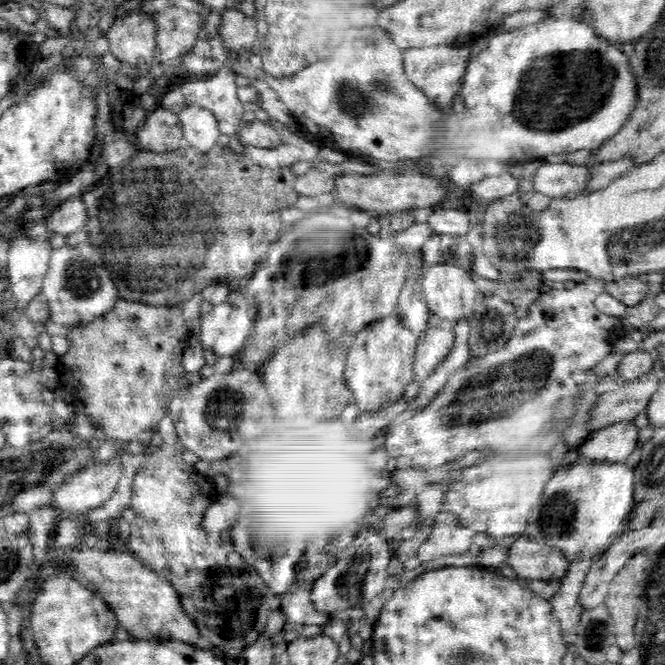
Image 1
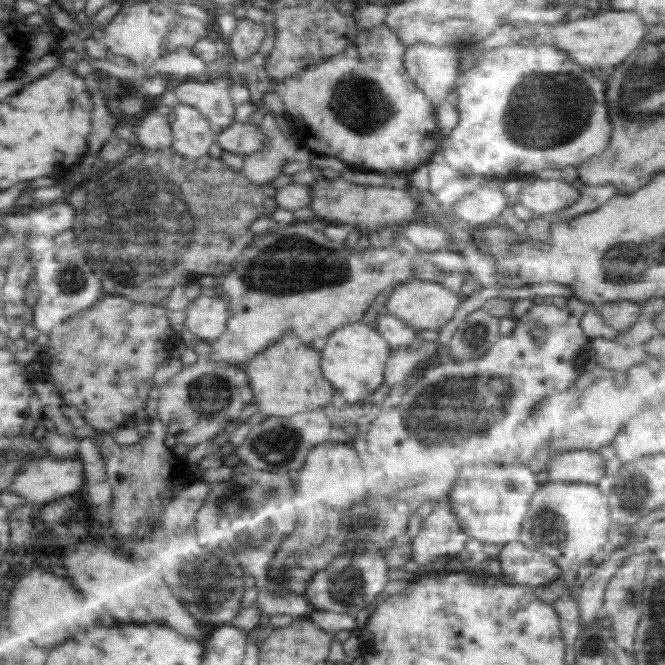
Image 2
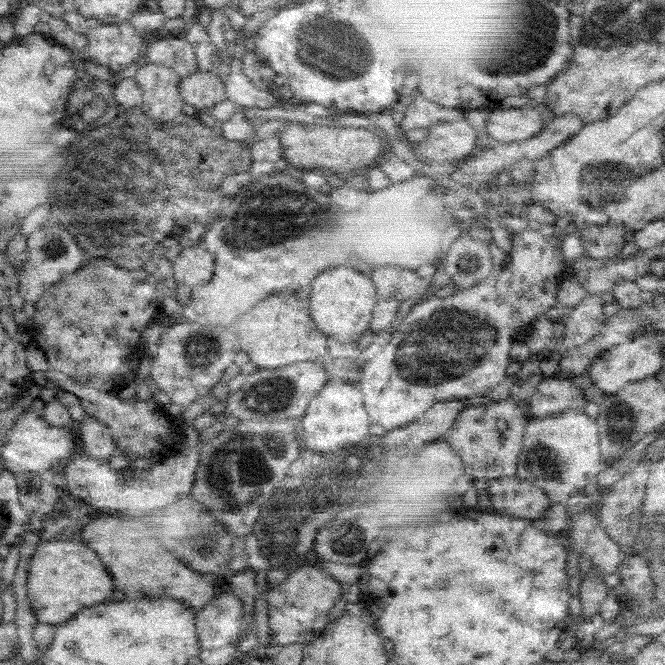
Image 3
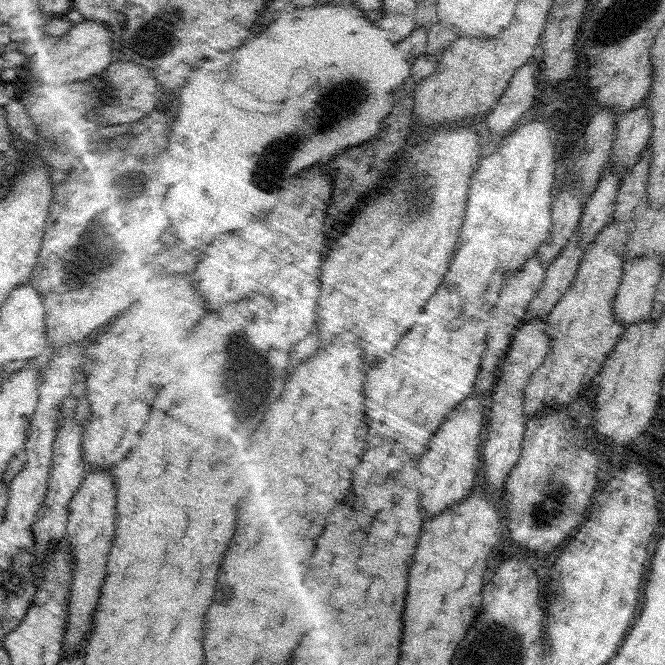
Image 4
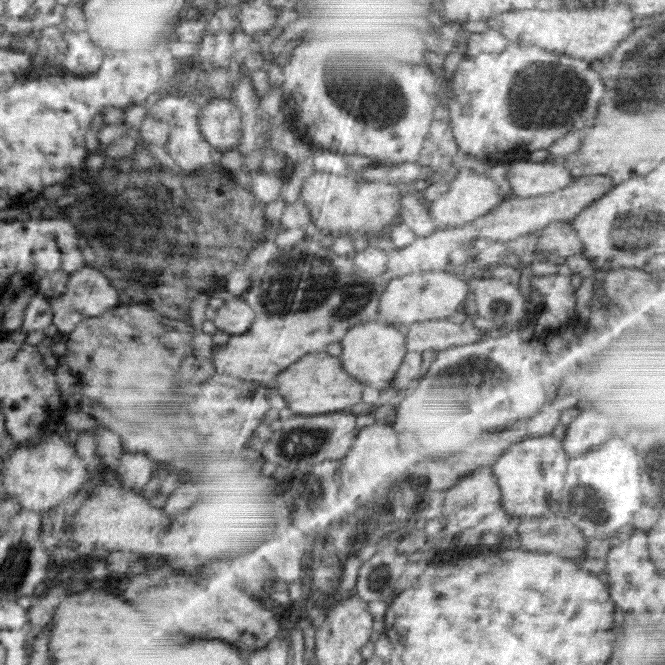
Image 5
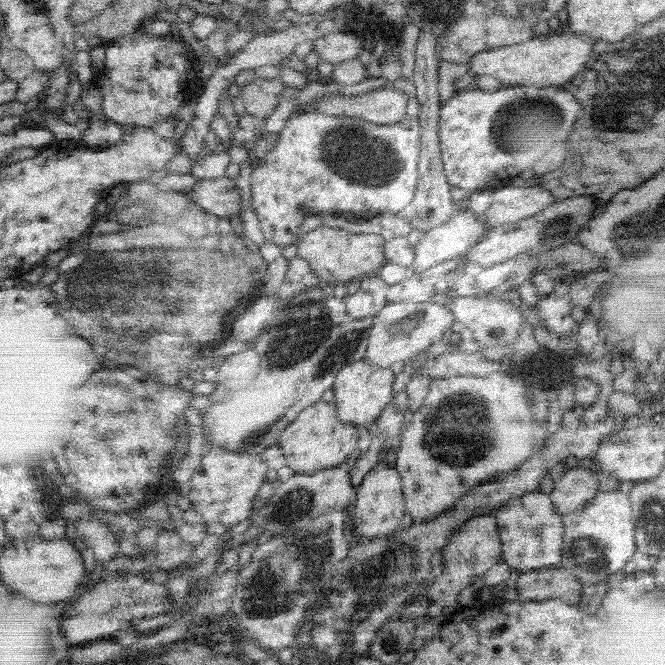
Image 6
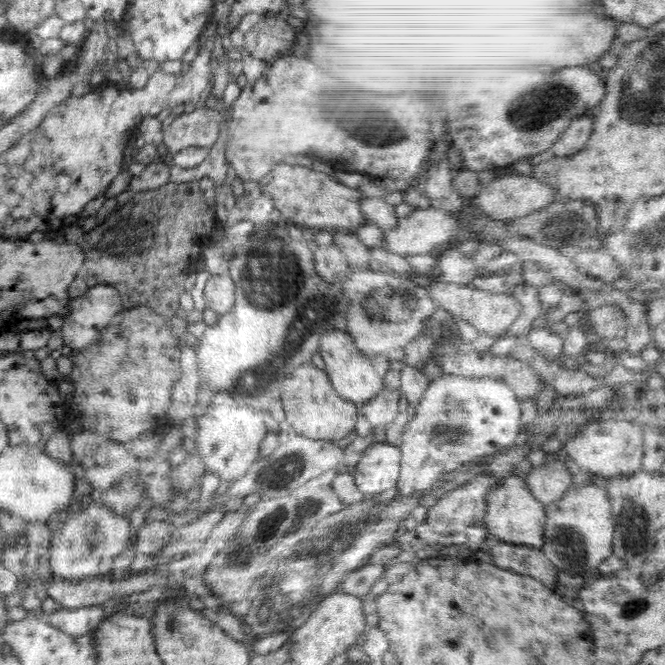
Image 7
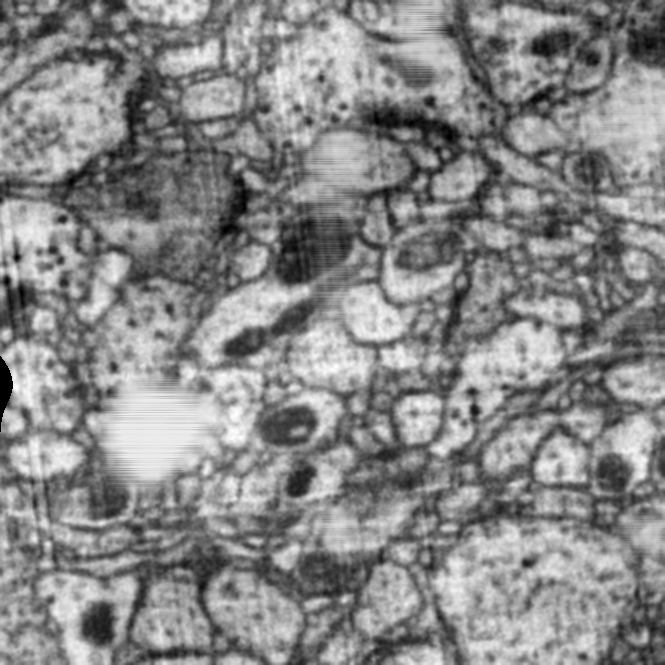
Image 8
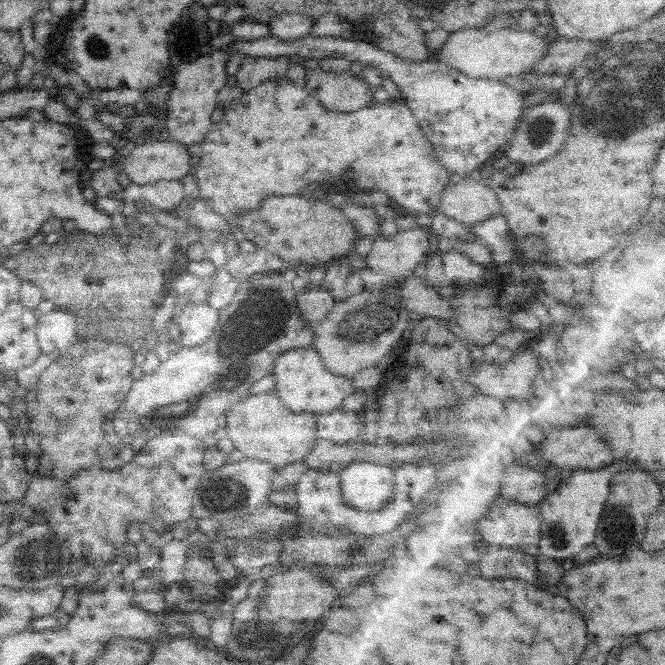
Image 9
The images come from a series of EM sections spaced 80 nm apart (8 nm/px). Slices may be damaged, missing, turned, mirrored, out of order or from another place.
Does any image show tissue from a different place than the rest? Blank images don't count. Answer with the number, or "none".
4

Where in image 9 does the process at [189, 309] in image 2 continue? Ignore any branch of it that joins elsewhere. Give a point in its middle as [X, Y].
[197, 322]

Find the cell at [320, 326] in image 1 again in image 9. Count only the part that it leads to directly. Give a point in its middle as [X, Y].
[261, 426]

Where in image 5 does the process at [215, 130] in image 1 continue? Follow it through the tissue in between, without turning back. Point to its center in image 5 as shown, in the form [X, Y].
[188, 146]

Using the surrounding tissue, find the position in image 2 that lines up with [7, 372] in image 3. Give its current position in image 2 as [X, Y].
[12, 403]

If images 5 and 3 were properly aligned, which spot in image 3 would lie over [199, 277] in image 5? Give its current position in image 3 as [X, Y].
[159, 221]

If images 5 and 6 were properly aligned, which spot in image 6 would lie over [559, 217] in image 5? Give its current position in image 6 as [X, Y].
[554, 232]

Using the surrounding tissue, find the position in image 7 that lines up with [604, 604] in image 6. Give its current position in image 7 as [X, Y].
[582, 599]

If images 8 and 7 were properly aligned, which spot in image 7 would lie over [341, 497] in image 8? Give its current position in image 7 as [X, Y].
[303, 539]

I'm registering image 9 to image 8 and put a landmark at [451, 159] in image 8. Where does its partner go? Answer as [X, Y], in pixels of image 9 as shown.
[398, 228]

